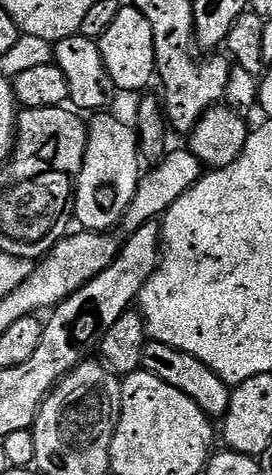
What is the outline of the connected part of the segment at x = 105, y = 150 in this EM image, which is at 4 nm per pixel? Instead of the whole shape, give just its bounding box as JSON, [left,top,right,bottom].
[74,112,142,232]

